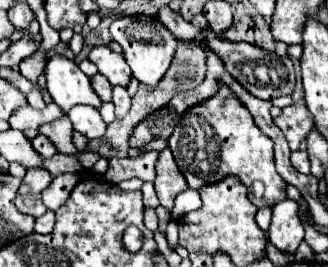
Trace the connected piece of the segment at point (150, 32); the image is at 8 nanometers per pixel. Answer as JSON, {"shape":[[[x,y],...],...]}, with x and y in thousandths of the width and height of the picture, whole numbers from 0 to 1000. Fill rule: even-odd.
{"shape":[[[363,60],[338,90],[338,142],[369,165],[405,285],[454,322],[466,322],[473,307],[485,307],[485,292],[497,292],[540,172],[540,150],[509,112],[509,97],[497,97],[497,82],[460,60]]]}

